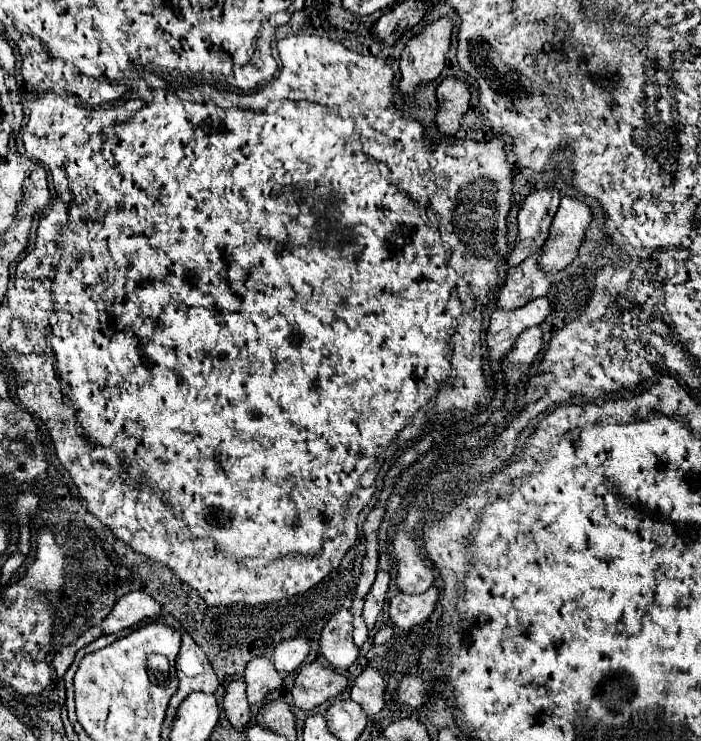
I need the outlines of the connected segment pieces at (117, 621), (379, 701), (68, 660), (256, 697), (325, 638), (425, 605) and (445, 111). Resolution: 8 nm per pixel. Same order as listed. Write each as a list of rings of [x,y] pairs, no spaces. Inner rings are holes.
[[[144,591],[128,593],[112,607],[110,615],[100,625],[96,625],[96,627],[88,629],[84,635],[80,635],[76,645],[80,645],[80,649],[82,649],[100,635],[110,635],[110,633],[118,633],[122,629],[136,627],[138,623],[142,623],[146,619],[154,619],[158,615],[160,615],[160,605],[150,595],[146,595]]]
[[[364,669],[350,689],[350,699],[360,703],[368,715],[376,715],[386,707],[386,679],[376,669]]]
[[[64,647],[60,653],[56,653],[56,657],[54,657],[54,669],[56,669],[56,675],[58,675],[58,679],[62,679],[64,677],[64,673],[68,671],[68,667],[72,665],[72,661],[74,661],[74,655],[76,655],[76,651],[74,651],[76,647]]]
[[[268,657],[252,659],[246,667],[244,679],[248,685],[246,695],[248,695],[250,705],[262,703],[268,693],[272,693],[274,689],[278,689],[284,683],[284,677],[274,669],[272,659],[268,659]]]
[[[348,609],[338,611],[322,629],[320,649],[326,661],[338,669],[350,667],[358,657],[358,647],[352,641],[352,613]]]
[[[432,585],[426,593],[408,595],[398,593],[390,599],[390,619],[400,629],[410,629],[430,617],[440,597],[440,587]]]
[[[446,77],[438,85],[436,95],[440,101],[436,123],[446,135],[454,135],[460,129],[462,117],[470,109],[470,83],[456,77]]]

